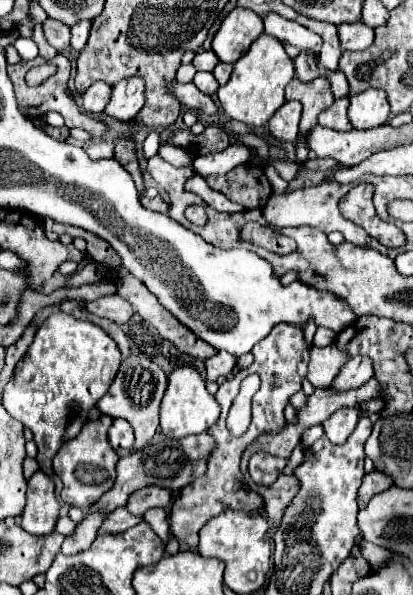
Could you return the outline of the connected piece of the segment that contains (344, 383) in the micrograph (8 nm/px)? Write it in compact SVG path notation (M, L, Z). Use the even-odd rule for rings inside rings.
M356 355L346 363L346 367L342 367L342 371L340 371L338 379L332 383L332 387L340 389L340 391L360 387L360 385L364 385L364 381L368 381L372 377L372 373L374 373L372 361L368 357Z

